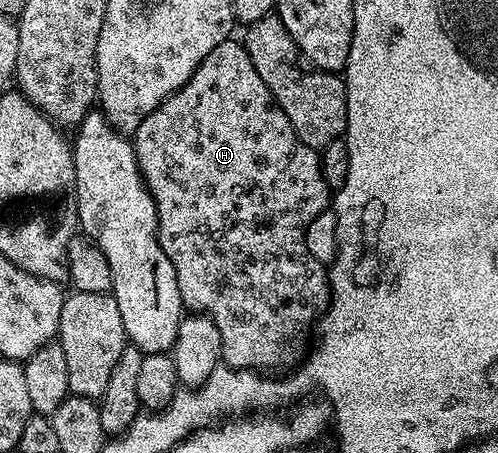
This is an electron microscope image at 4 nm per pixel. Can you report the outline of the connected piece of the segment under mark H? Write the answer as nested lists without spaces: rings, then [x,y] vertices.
[[[230,39],[219,43],[211,55],[207,55],[199,63],[199,67],[191,75],[191,79],[179,91],[175,91],[143,123],[139,123],[136,133],[131,137],[133,150],[137,156],[137,166],[141,178],[153,196],[157,212],[157,242],[163,247],[167,259],[171,259],[171,267],[175,267],[175,275],[179,283],[179,295],[182,306],[193,313],[204,313],[212,319],[219,329],[221,340],[221,361],[233,369],[249,369],[256,371],[273,371],[281,369],[293,361],[293,352],[300,347],[300,337],[318,324],[322,313],[330,308],[329,274],[326,266],[315,259],[305,246],[305,226],[315,215],[326,212],[331,205],[331,190],[321,174],[321,159],[318,150],[307,147],[295,135],[295,127],[291,127],[291,119],[283,115],[277,106],[276,99],[267,91],[267,83],[259,79],[259,71],[251,63],[251,55],[247,55],[244,44],[240,40]]]

